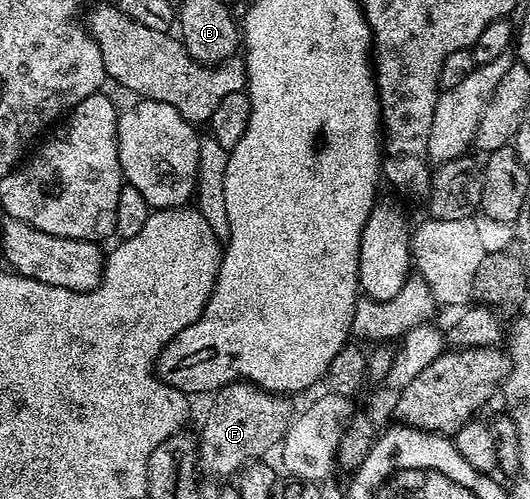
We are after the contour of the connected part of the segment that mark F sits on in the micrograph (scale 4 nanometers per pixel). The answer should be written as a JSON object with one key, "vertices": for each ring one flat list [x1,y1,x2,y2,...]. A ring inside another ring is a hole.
{"vertices":[[245,380,217,389,211,401,208,418,198,429,199,472,208,477,235,478,248,462,263,458,272,448,273,452,283,442,294,416,287,396,267,393]]}

